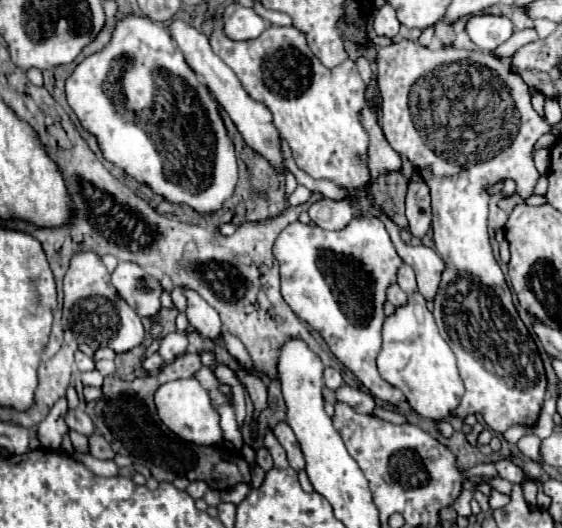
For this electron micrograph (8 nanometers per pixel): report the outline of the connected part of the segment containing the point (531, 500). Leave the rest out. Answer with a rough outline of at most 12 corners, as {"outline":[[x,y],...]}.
{"outline":[[534,482],[523,484],[527,504],[537,506],[538,487]]}

